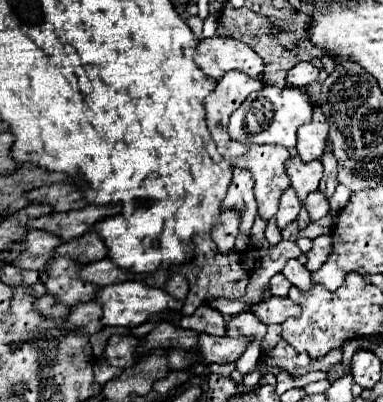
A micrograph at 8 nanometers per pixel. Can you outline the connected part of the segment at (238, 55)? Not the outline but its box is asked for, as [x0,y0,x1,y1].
[194,37,264,79]

